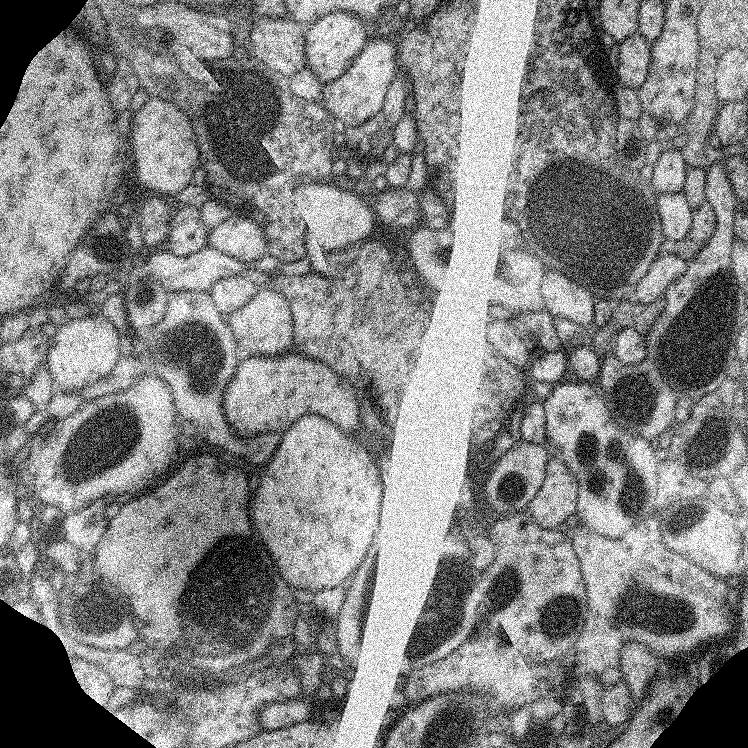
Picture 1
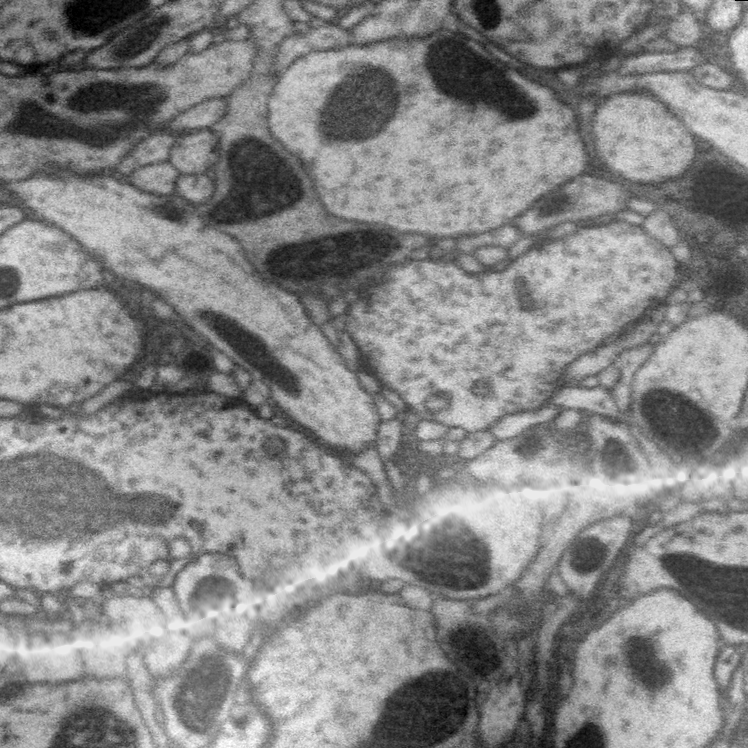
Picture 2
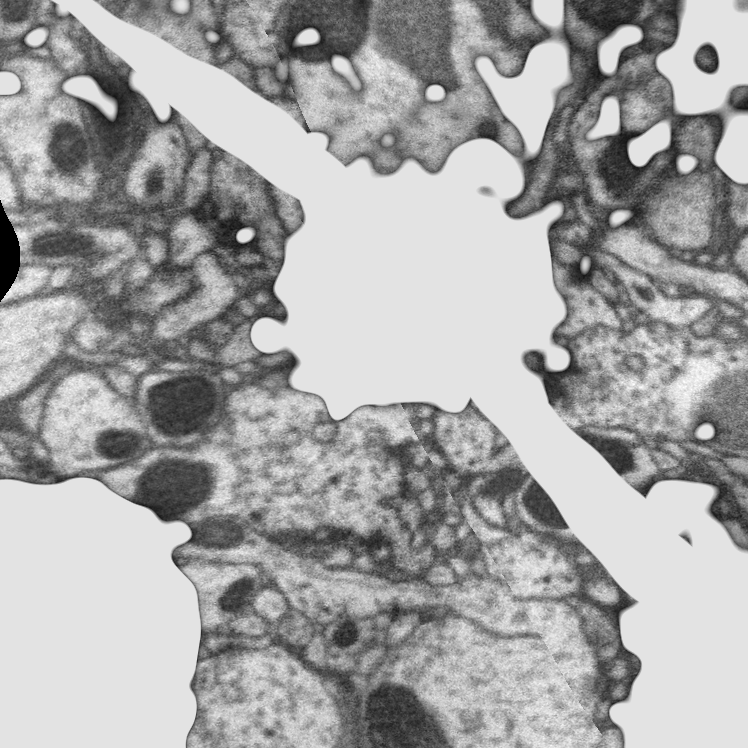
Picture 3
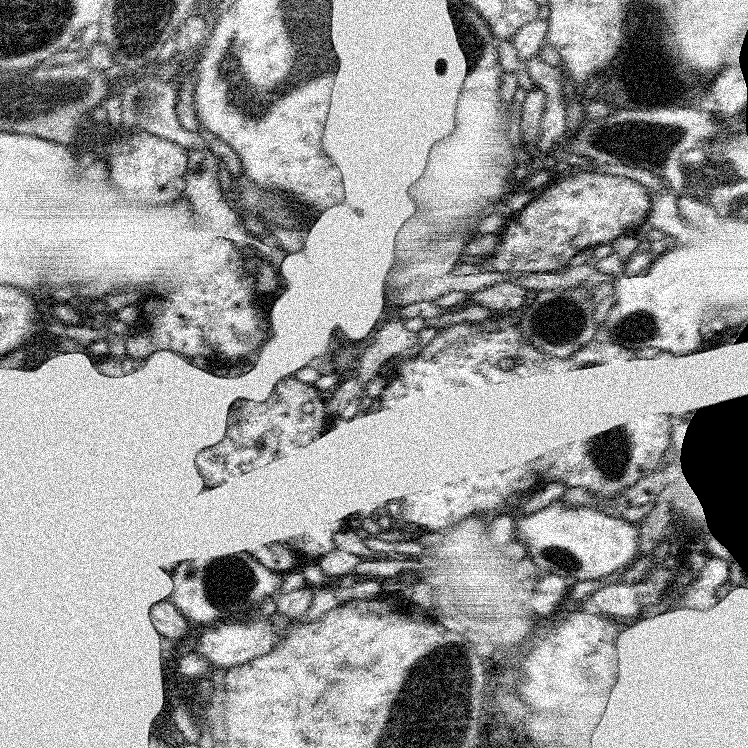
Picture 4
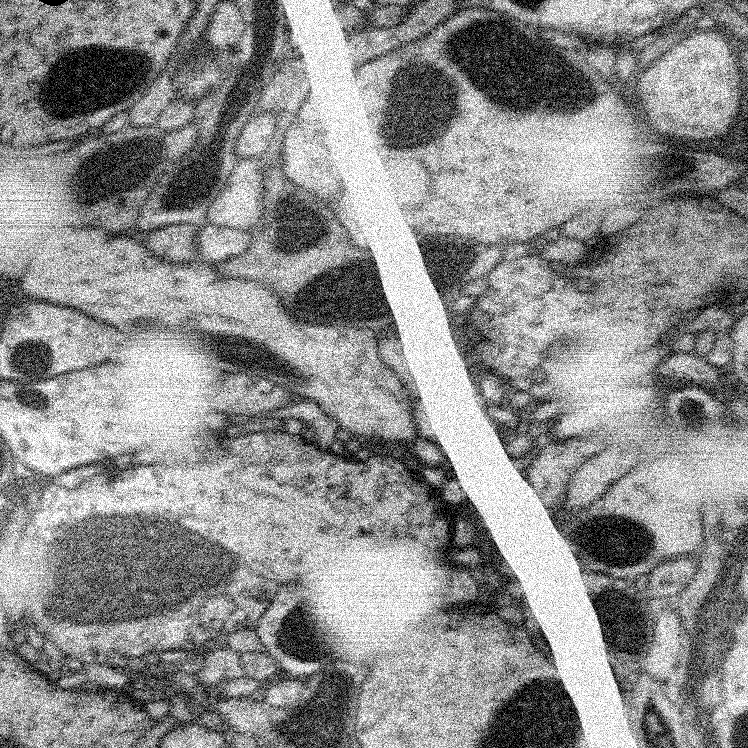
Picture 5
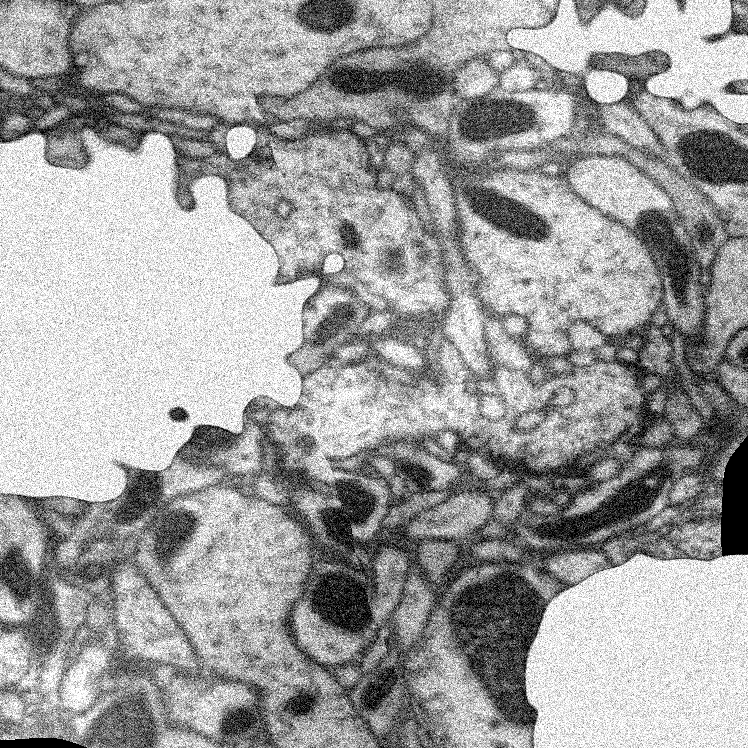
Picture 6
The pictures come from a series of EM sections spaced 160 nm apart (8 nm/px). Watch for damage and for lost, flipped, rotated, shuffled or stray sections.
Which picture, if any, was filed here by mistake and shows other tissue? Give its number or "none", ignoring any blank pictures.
1

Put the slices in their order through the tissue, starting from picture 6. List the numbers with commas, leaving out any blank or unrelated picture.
6, 2, 5, 4, 3

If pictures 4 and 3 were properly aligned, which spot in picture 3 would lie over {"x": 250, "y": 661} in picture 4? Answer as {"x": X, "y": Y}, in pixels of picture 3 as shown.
{"x": 536, "y": 601}

